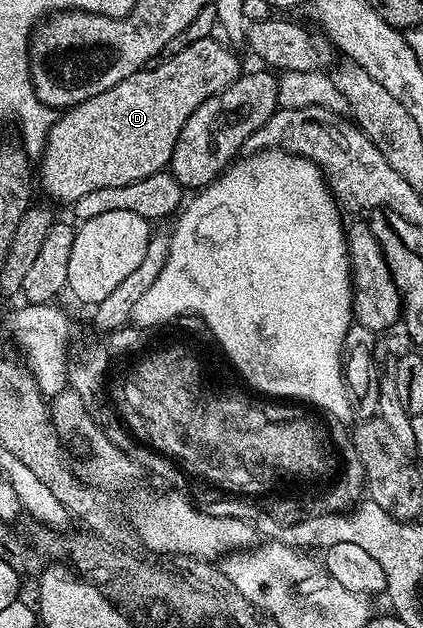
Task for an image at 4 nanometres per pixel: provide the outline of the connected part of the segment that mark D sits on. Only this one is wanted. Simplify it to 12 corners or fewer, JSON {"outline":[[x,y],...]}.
{"outline":[[210,36],[64,109],[55,202],[166,171],[185,120],[239,79]]}

